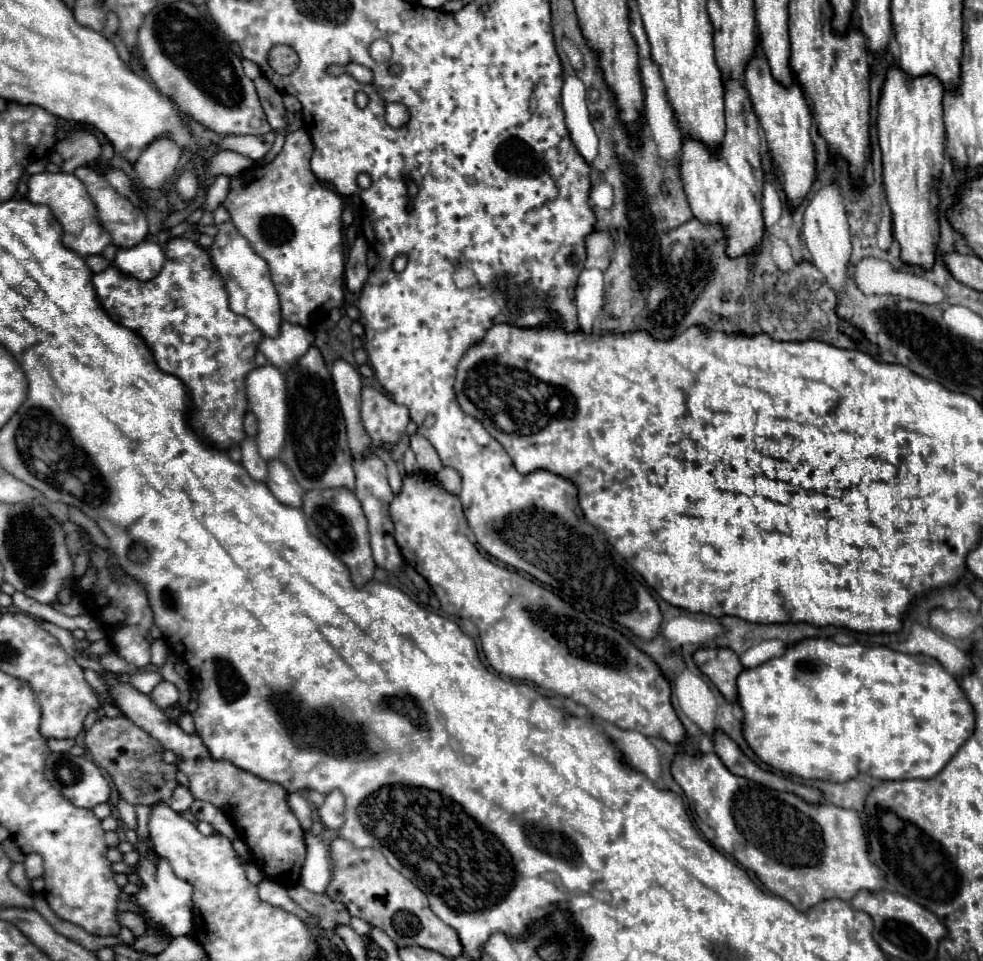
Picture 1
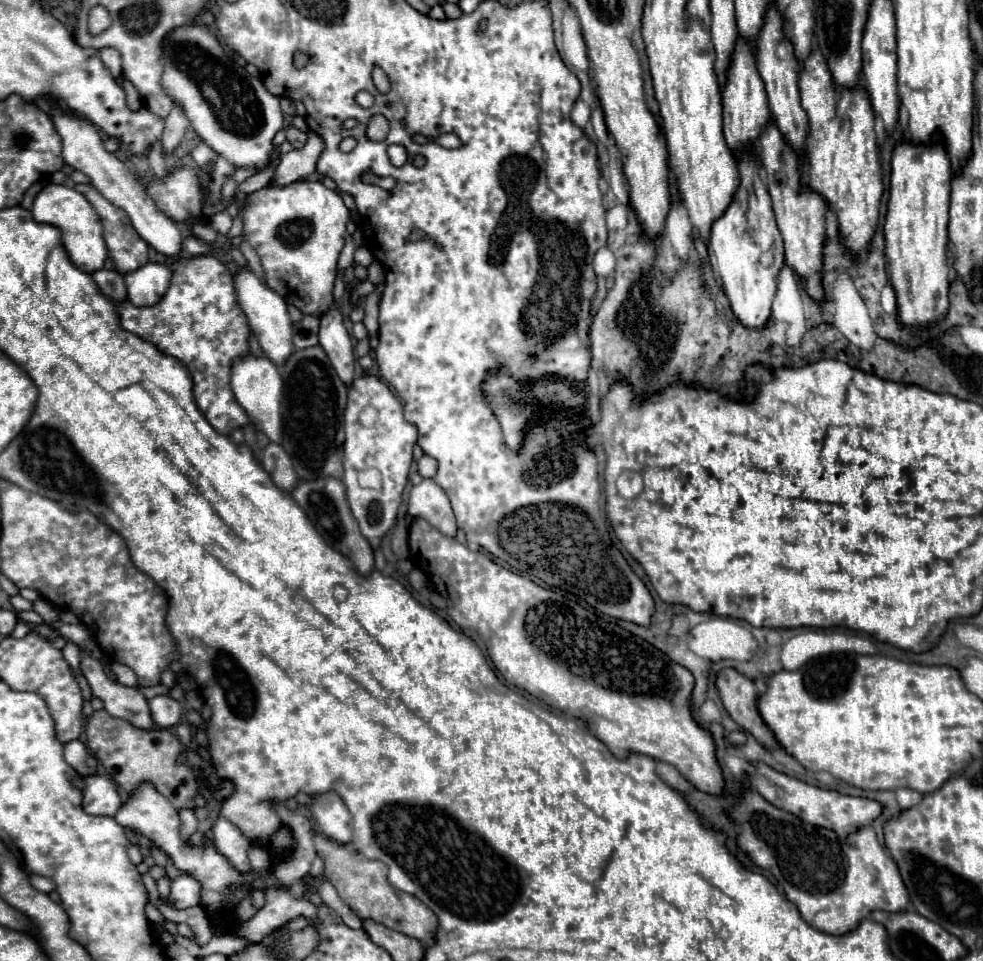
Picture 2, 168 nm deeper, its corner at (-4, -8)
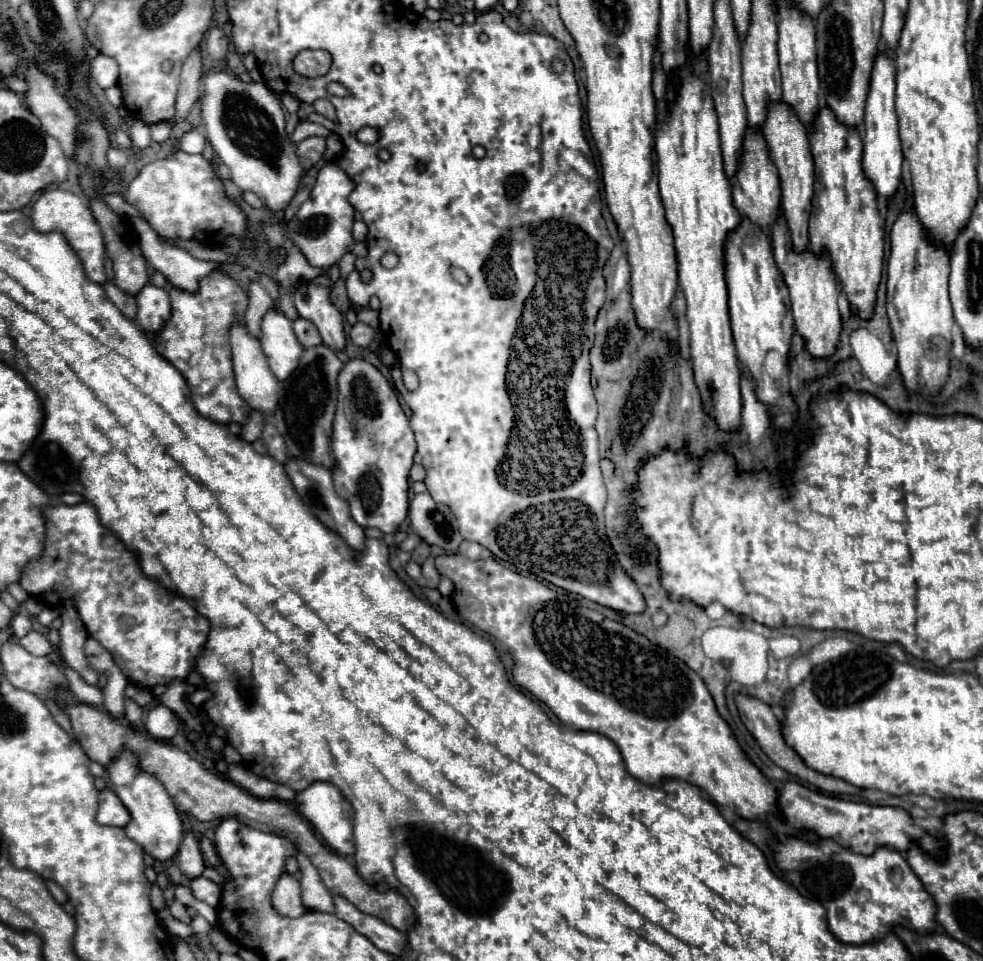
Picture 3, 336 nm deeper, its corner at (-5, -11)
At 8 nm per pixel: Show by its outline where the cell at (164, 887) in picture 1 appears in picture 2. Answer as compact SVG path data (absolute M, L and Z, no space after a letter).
M178 875L170 883L170 895L168 895L168 905L174 909L188 909L198 905L200 901L200 883L192 879L190 875Z

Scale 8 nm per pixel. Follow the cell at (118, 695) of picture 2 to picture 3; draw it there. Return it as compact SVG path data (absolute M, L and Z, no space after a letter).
M65 600L63 610L61 610L61 618L63 618L63 626L59 628L59 638L61 638L59 654L67 666L77 670L85 682L95 686L99 674L87 666L87 656L83 652L83 644L89 634L87 634L83 622L79 620L79 614L73 606L73 600Z

